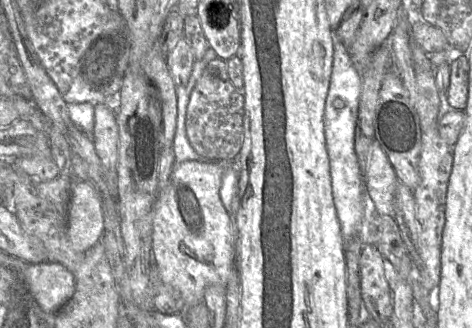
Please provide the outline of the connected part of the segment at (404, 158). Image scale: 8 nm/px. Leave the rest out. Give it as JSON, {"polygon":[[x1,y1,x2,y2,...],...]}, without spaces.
{"polygon":[[389,71,382,80,373,127,374,139,386,154,398,180,414,191,420,182,418,165,421,151,421,126,409,93,396,71]]}

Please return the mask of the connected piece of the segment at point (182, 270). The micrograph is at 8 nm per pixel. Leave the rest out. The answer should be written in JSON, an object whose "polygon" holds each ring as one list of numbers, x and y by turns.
{"polygon":[[184,161,175,164,168,186,161,191,156,197,153,204,153,220,152,220,152,251,154,260,156,263,157,273,161,281,173,289,178,291,184,300,184,312,200,302,204,301,204,292,207,286,214,283,226,284,229,276,234,268,234,249,232,239,232,226,228,212,223,206,220,198,220,187,222,183,222,177,226,170,227,165,231,165,233,162,217,162,217,161]]}

